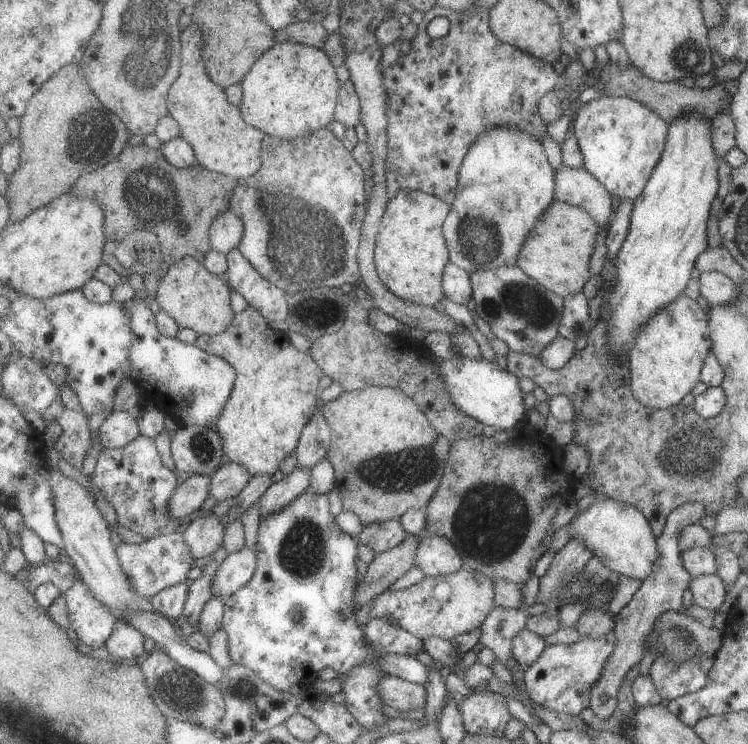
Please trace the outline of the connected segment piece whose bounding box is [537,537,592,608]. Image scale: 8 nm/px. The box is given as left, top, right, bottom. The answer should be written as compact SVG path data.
M571 537L556 552L556 556L545 575L540 578L540 591L537 603L542 602L549 608L554 607L557 603L557 591L560 589L560 586L564 585L571 575L583 569L591 556L591 552L580 541L580 538Z

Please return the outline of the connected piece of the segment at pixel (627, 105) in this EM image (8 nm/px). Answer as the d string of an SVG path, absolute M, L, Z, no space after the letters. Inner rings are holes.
M597 97L582 103L573 120L573 132L583 159L582 167L594 177L613 199L634 201L643 190L661 156L668 124L652 110L629 97Z

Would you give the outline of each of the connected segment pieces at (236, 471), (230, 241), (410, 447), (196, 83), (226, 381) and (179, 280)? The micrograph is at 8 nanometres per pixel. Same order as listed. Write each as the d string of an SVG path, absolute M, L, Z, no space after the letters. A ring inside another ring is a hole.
M228 461L212 476L210 495L217 501L231 502L247 488L253 477L243 464Z
M233 211L224 212L217 217L211 226L211 242L213 250L227 256L242 243L245 223Z
M368 386L363 390L344 391L339 398L330 400L322 406L325 418L327 418L332 430L332 441L328 459L333 463L336 470L338 480L336 488L339 488L344 496L344 510L351 511L359 515L364 526L373 523L400 519L409 509L427 509L431 499L436 495L437 489L441 486L447 463L451 456L452 443L433 426L432 421L421 410L420 404L414 397L409 396L403 389L399 387L384 387L384 386Z
M197 23L189 25L182 36L185 50L182 49L181 76L173 84L169 93L170 114L180 122L180 136L195 149L198 162L215 173L241 180L256 175L261 170L262 146L266 132L250 125L241 108L229 102L226 90L214 81L204 61L204 34Z
M137 297L124 305L132 314L134 334L131 378L172 418L185 425L215 427L236 386L236 368L223 357L199 348L195 342L188 344L179 338L162 335L156 314L145 300Z
M186 256L167 268L155 298L180 328L191 328L198 335L218 335L233 324L236 315L231 308L232 288L225 283L221 275L211 274L200 260Z

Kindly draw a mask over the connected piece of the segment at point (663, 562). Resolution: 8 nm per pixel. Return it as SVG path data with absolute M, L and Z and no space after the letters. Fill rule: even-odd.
M702 502L680 504L666 516L663 530L656 538L658 561L654 571L640 582L631 600L616 614L613 633L616 636L612 654L608 656L601 671L600 678L592 684L589 708L600 719L606 719L617 711L616 696L620 682L625 673L643 658L646 648L646 639L656 624L658 616L666 610L677 611L682 608L682 594L688 588L690 574L683 568L678 549L678 536L685 526L697 523L699 518L707 515Z

